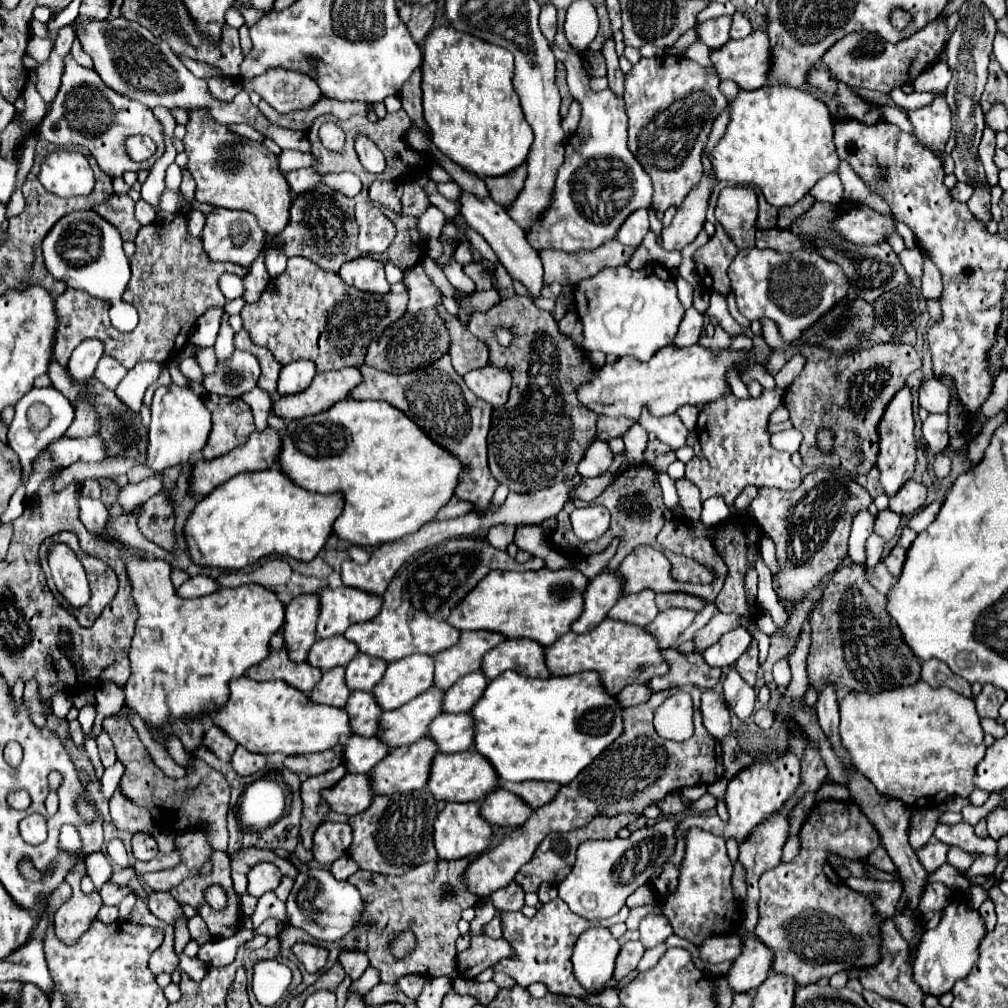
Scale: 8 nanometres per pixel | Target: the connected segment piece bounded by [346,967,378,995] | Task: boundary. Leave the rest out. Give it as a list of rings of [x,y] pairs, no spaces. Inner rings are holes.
[[[368,967],[368,971],[358,981],[354,981],[350,985],[350,989],[348,989],[346,995],[350,995],[350,993],[352,995],[366,995],[374,985],[378,985],[378,975],[376,975],[376,971],[372,967]]]

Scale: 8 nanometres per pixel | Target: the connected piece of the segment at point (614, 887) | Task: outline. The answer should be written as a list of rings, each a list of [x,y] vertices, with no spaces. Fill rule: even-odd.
[[[674,819],[656,821],[650,827],[634,831],[630,837],[608,839],[608,841],[586,841],[578,847],[576,865],[570,875],[556,885],[558,897],[584,919],[608,919],[618,913],[626,897],[632,895],[640,885],[650,883],[654,873],[674,855],[676,847],[676,825]],[[640,845],[640,851],[638,851]]]

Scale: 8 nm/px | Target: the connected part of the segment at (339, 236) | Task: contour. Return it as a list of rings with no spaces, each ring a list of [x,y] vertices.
[[[318,185],[314,191],[306,191],[300,197],[294,197],[290,207],[290,221],[282,233],[272,237],[272,243],[276,243],[276,247],[282,247],[286,257],[306,257],[322,269],[338,273],[338,269],[348,261],[348,257],[340,257],[340,251],[350,251],[348,217],[354,215],[356,201],[356,197],[348,199],[342,193],[338,195],[336,191],[328,189],[326,185]]]

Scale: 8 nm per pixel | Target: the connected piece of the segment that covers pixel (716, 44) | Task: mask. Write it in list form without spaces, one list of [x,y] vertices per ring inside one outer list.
[[[718,17],[718,19],[702,21],[696,27],[698,41],[702,41],[710,51],[716,51],[730,41],[730,25],[732,25],[732,17]]]

